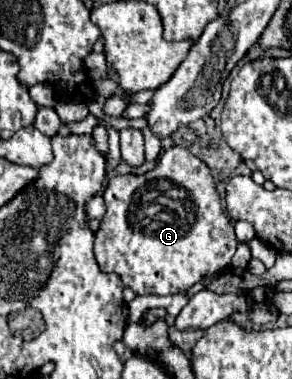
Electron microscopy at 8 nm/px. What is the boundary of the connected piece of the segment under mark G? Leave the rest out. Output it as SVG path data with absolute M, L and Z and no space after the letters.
M174 145L162 151L162 159L156 161L156 167L142 177L134 173L112 177L102 197L106 215L100 221L94 241L98 267L102 273L120 275L124 287L132 289L136 295L172 295L186 291L208 273L222 271L230 265L236 251L234 227L222 207L210 169L190 151Z

